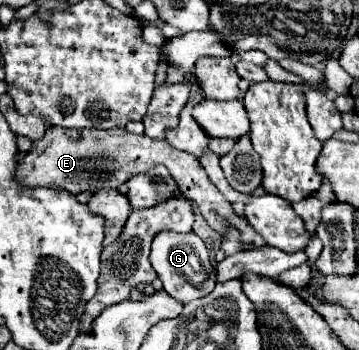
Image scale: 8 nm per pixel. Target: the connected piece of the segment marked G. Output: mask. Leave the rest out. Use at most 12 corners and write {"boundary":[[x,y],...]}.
{"boundary":[[162,231],[150,263],[182,305],[214,291],[216,271],[196,233]]}

